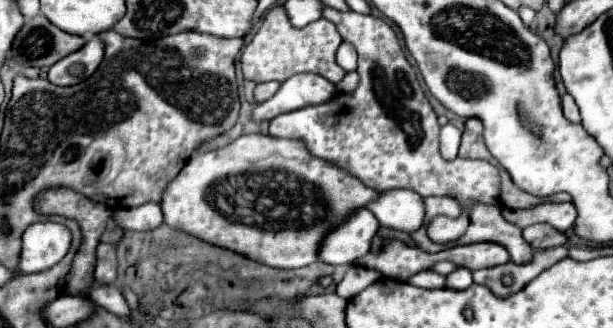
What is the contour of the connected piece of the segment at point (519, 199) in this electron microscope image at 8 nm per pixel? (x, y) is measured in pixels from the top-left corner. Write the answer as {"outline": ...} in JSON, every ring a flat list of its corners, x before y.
{"outline":[[499,168,501,170,501,180,503,180,503,190,501,190,501,202,509,208,509,210,521,210,521,208,531,208,535,204,541,204,541,202,549,202,549,200,555,200,555,202,571,202,571,196,569,194,559,194,555,198,535,198,527,192,523,192,521,188,517,188,513,182,511,182,511,176,507,174,507,170]]}

